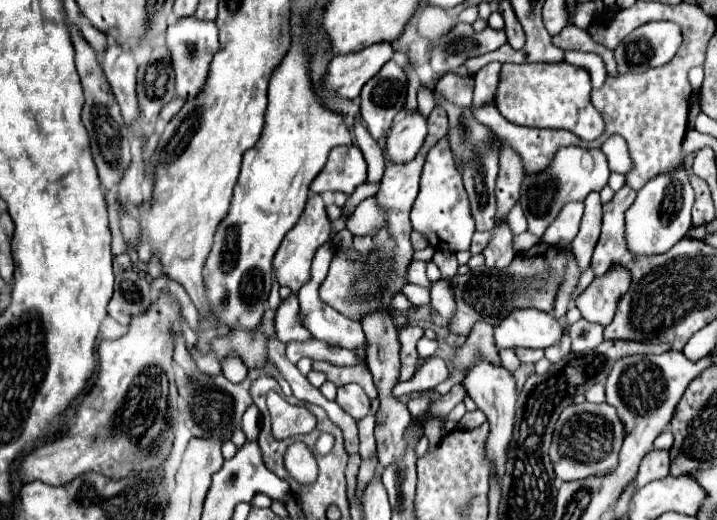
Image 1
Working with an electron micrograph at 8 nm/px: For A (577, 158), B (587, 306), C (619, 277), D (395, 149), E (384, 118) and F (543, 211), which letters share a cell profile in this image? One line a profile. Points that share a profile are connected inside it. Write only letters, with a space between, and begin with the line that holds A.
A F
B C
D
E

